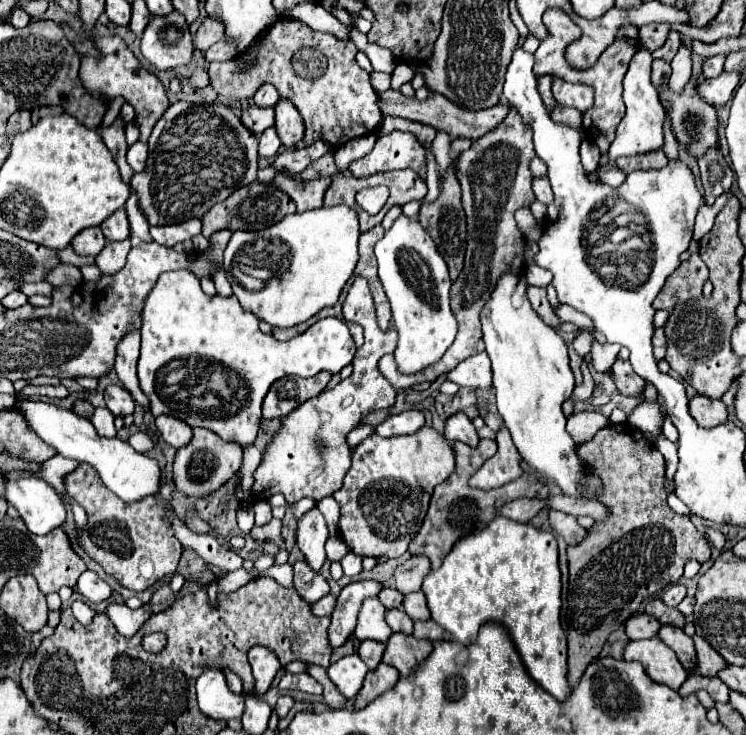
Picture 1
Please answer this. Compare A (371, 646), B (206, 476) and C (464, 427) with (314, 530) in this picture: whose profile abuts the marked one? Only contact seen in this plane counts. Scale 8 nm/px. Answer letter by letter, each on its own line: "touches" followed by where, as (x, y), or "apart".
A: apart
B: apart
C: apart

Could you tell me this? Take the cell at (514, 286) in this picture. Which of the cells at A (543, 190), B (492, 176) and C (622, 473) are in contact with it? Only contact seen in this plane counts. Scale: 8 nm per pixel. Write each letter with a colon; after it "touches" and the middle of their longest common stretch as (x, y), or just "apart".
A: apart
B: touches (488, 300)
C: touches (588, 470)

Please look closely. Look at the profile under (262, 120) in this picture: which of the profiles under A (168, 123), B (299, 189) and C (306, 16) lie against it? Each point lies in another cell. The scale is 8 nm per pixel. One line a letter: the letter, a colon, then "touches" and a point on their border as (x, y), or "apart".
A: touches (246, 128)
B: apart
C: apart

